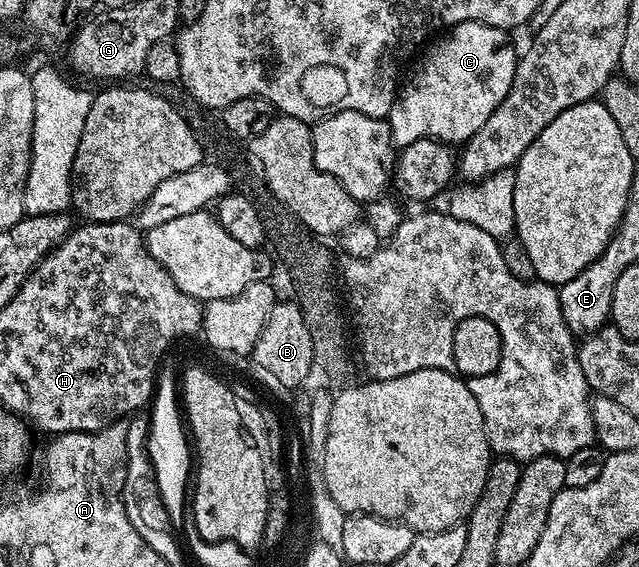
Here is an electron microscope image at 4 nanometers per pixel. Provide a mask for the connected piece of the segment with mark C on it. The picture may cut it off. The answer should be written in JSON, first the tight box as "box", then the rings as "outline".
{"box":[389,21,519,148],"outline":[[[467,21],[448,28],[437,38],[424,48],[425,56],[418,61],[413,76],[400,84],[389,110],[391,137],[398,148],[420,139],[464,145],[499,109],[511,81],[515,81],[519,51],[509,40],[510,32]]]}

